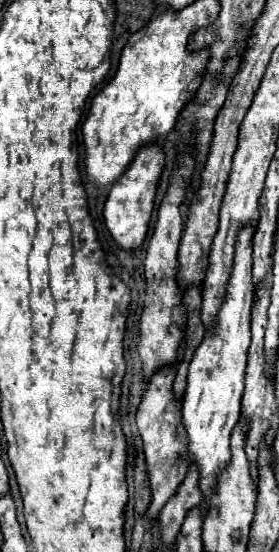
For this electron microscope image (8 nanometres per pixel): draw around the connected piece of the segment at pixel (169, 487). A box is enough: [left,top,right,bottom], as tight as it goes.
[137,366,189,520]

